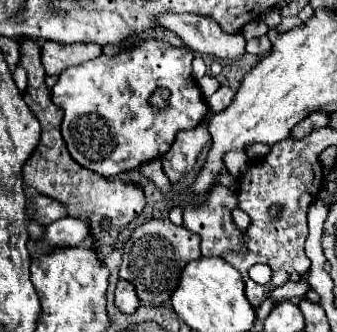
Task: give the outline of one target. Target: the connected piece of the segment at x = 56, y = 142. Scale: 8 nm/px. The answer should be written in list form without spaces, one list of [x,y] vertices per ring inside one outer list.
[[[34,39],[22,43],[20,65],[28,71],[28,89],[24,93],[24,101],[42,125],[42,139],[36,151],[32,153],[32,157],[28,159],[28,163],[24,165],[24,183],[34,187],[38,193],[66,205],[68,217],[88,219],[90,233],[100,247],[114,245],[120,231],[142,213],[144,209],[142,189],[134,183],[124,183],[118,179],[104,179],[98,173],[88,171],[82,165],[74,163],[74,159],[70,159],[66,143],[60,135],[62,111],[50,99],[50,89],[44,83],[46,73],[40,63],[40,45]]]

